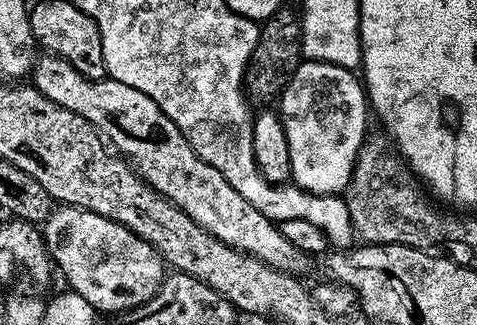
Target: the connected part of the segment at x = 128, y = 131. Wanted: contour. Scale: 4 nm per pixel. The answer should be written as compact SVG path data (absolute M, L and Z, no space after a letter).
M44 53L38 59L33 70L34 78L34 85L46 98L53 100L53 104L61 104L61 108L69 108L69 112L77 112L77 116L89 120L89 124L93 124L100 135L131 163L136 174L140 174L158 194L184 210L194 222L201 224L205 232L217 236L217 240L234 250L253 255L283 274L302 275L308 259L297 248L293 248L293 244L285 240L285 236L281 236L278 225L261 216L261 212L257 212L257 208L253 208L253 204L249 204L249 200L245 200L245 196L241 196L241 192L237 192L237 188L233 188L233 184L229 184L229 180L225 180L221 172L217 172L217 168L205 164L205 160L201 160L201 156L193 152L189 140L181 136L177 124L173 124L173 120L169 120L169 116L165 116L165 112L161 112L161 108L157 108L157 104L153 104L153 100L145 96L145 92L137 92L137 88L129 88L129 84L121 84L109 77L92 80L81 76L81 72L73 68L73 64L69 64L64 58L58 58L56 54Z

